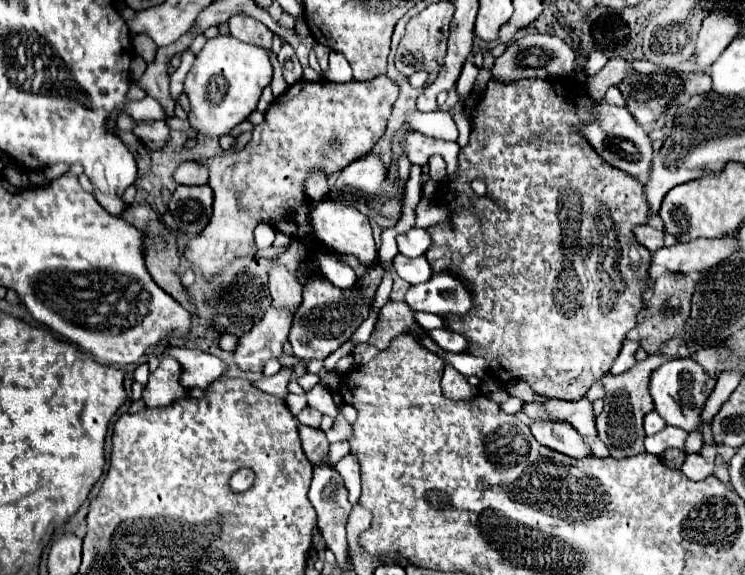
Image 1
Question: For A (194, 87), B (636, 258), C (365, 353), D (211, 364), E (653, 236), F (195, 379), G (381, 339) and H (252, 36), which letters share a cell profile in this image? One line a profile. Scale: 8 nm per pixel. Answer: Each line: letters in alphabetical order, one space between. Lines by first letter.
A
B
C
D F
E
G
H

